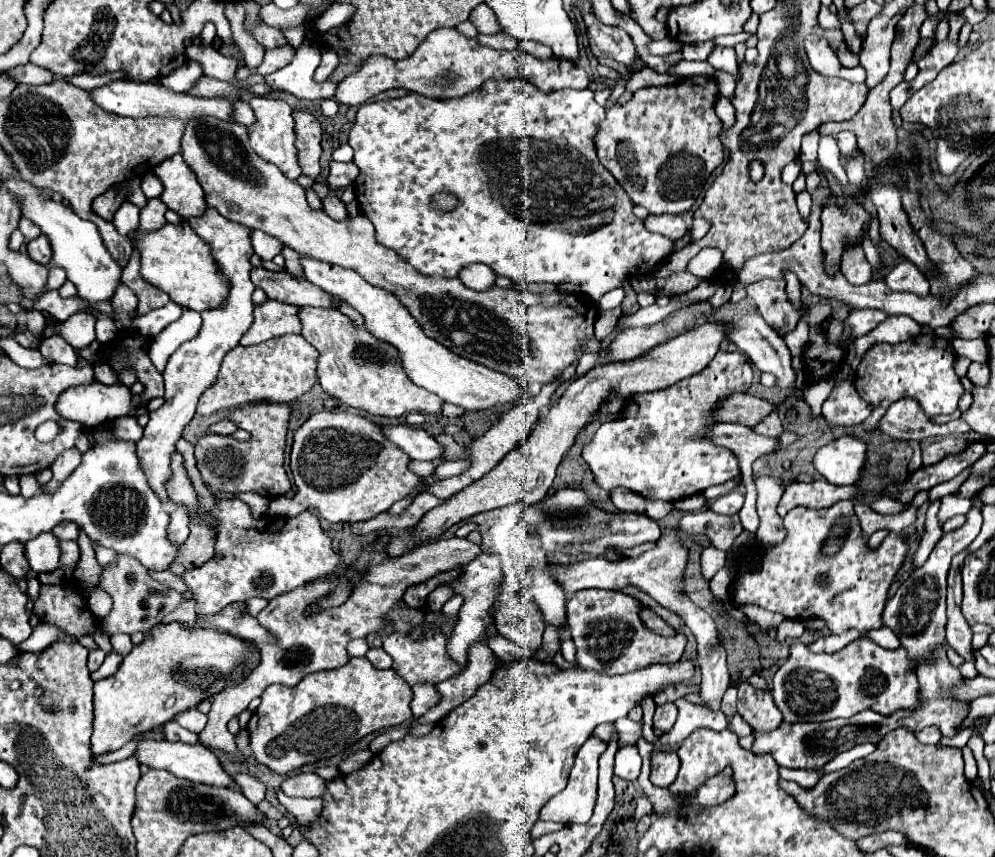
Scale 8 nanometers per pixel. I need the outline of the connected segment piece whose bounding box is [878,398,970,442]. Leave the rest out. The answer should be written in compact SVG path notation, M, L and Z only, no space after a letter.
M902 398L890 404L886 414L878 422L878 430L890 438L898 440L924 440L930 436L946 436L954 432L970 432L970 426L964 420L956 420L944 426L930 422L930 418L920 410L920 404L912 398Z

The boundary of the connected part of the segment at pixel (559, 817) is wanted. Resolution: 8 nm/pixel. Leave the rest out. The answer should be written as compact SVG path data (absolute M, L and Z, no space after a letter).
M588 738L584 742L584 746L578 750L576 754L576 764L574 770L570 772L568 778L568 786L556 794L542 810L540 810L540 820L552 820L552 822L560 822L560 824L584 824L588 822L588 818L594 812L596 806L596 796L598 796L598 760L602 756L602 752L606 750L606 742L598 740L598 738Z

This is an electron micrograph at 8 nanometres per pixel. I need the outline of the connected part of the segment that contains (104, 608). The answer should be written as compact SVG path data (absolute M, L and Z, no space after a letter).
M92 594L92 598L88 598L88 610L96 616L106 616L110 608L112 600L108 600L106 594Z

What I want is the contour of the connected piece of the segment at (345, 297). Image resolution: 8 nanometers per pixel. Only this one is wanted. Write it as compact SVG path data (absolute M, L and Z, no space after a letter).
M300 256L300 264L308 282L312 282L314 286L322 288L324 292L336 296L338 300L346 302L356 312L360 312L360 316L364 318L364 324L362 324L364 330L370 332L380 342L386 342L398 350L402 370L406 372L408 378L412 378L416 386L422 386L428 392L440 396L444 402L456 404L466 410L490 410L510 400L524 402L530 396L528 388L516 384L512 378L492 368L486 368L482 364L476 364L472 360L466 360L462 356L456 356L440 342L428 338L424 330L420 328L420 324L414 320L414 316L408 312L408 308L398 300L396 294L368 284L362 276L342 266L320 262L308 256Z

